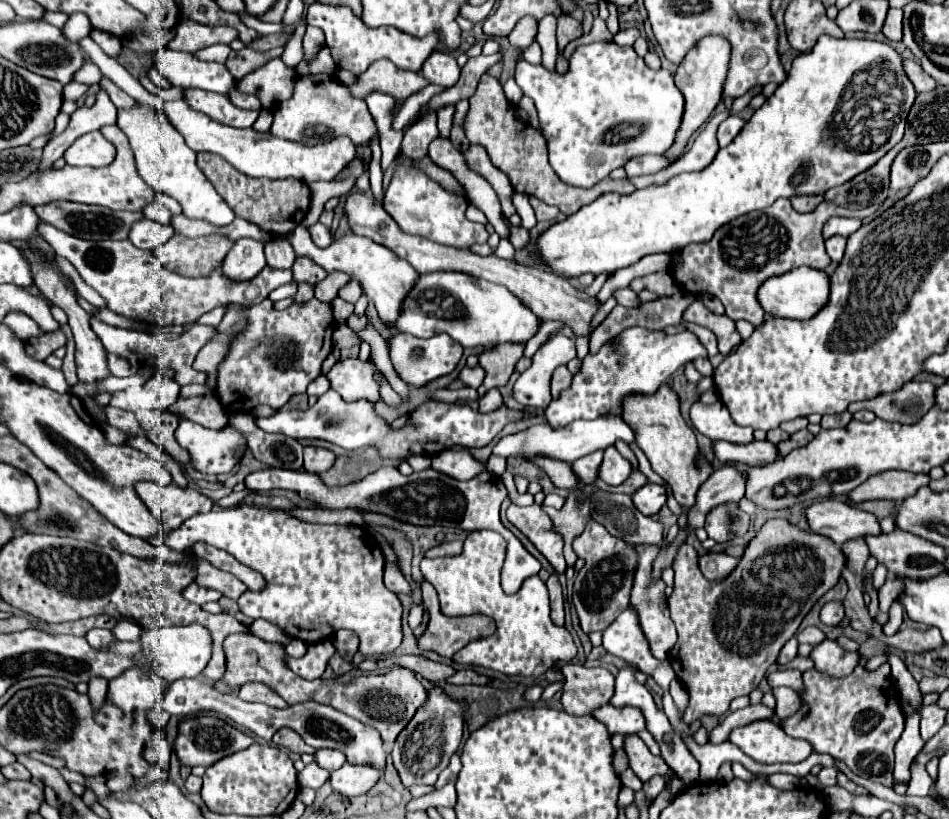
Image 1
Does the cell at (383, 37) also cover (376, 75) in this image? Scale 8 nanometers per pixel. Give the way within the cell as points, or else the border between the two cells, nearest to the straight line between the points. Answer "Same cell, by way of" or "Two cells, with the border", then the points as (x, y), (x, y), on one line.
Two cells, with the border (358, 76), (365, 73), (368, 67), (372, 66), (372, 63), (380, 59), (392, 62), (398, 69), (421, 72)

